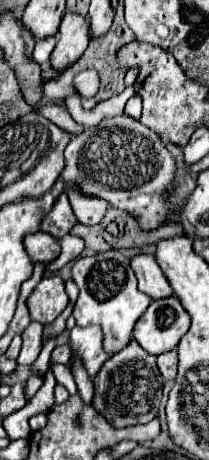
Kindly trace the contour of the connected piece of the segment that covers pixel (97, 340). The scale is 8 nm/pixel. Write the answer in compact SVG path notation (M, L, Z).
M76 325L70 331L70 347L72 347L72 357L80 357L84 361L90 379L110 357L110 353L104 351L104 333L98 325L92 327Z

